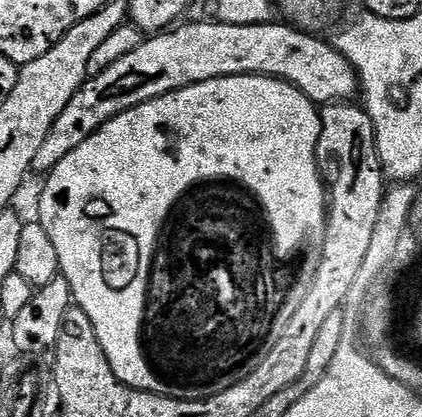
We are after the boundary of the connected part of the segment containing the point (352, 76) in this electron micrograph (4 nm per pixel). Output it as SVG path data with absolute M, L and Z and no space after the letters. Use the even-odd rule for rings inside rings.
M217 21L185 23L165 33L154 33L143 38L142 44L132 49L132 53L120 57L116 65L108 65L104 73L89 76L80 90L74 94L72 101L64 105L64 113L56 117L48 137L44 137L44 145L40 145L40 150L36 152L33 170L48 173L53 167L60 165L60 161L64 161L64 157L68 157L68 153L72 153L76 145L84 145L84 141L88 141L88 137L92 137L92 133L99 131L112 117L161 95L172 93L176 89L184 89L200 81L212 81L216 77L263 75L269 79L283 79L285 83L291 83L296 89L300 89L300 93L304 93L316 105L350 101L359 94L360 84L354 67L339 53L333 42L326 40L325 43L322 40L325 38L317 34L299 31L285 21L271 21L260 25L228 25Z

